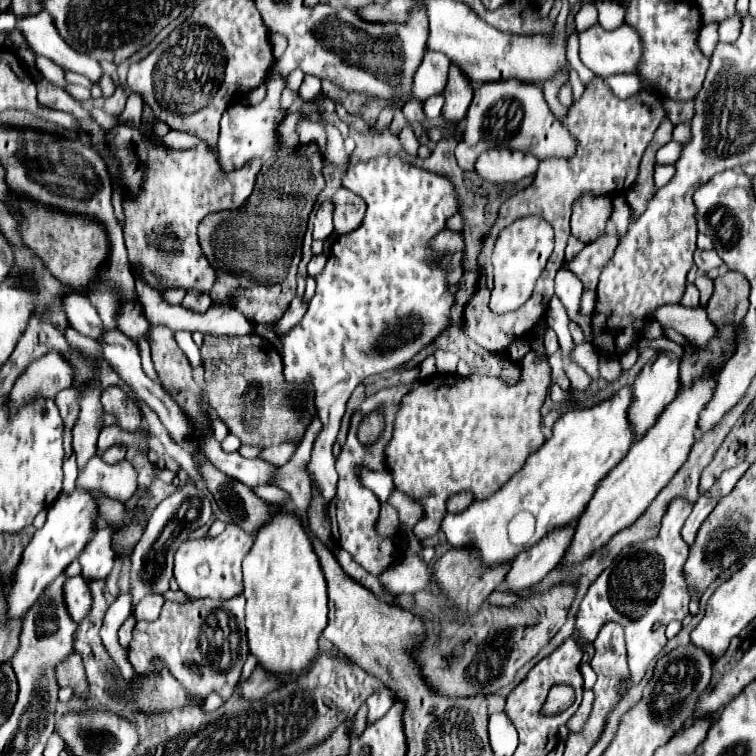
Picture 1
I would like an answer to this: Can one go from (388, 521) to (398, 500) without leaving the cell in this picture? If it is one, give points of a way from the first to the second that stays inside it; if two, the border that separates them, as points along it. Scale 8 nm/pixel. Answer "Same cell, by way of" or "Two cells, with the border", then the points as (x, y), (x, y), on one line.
Two cells, with the border (387, 502), (388, 505), (391, 505), (392, 507), (394, 507), (394, 509), (396, 509), (396, 511), (398, 511), (402, 532)

